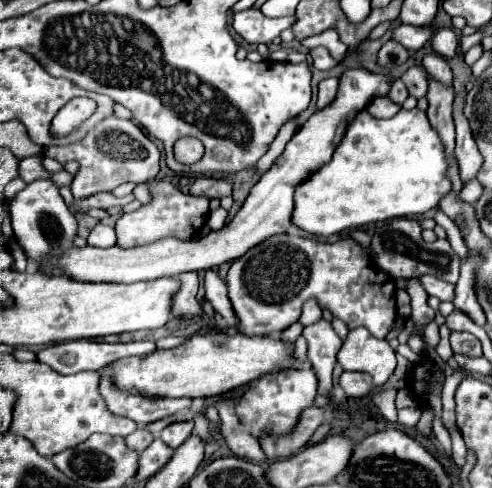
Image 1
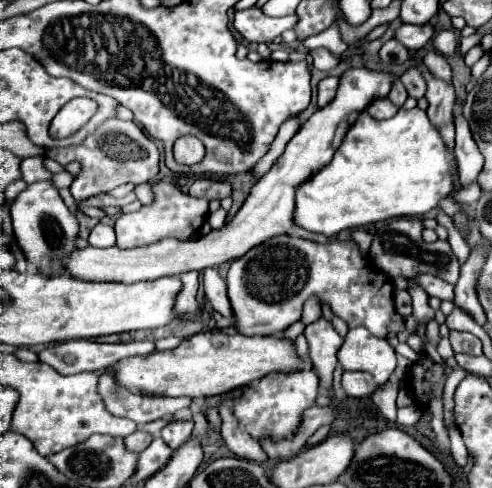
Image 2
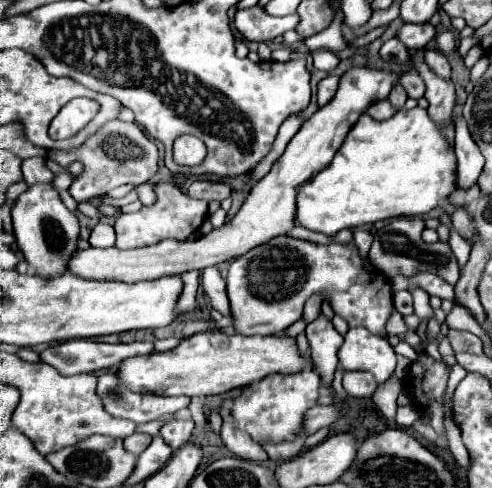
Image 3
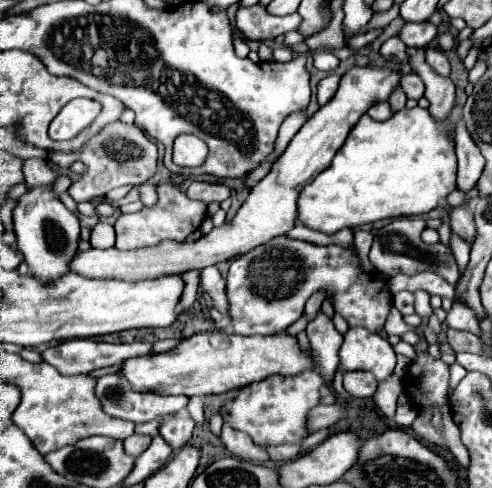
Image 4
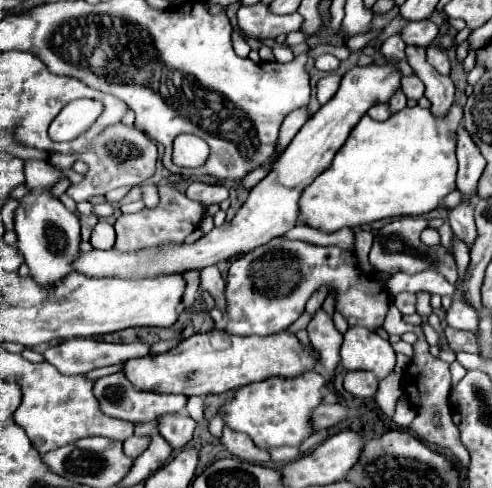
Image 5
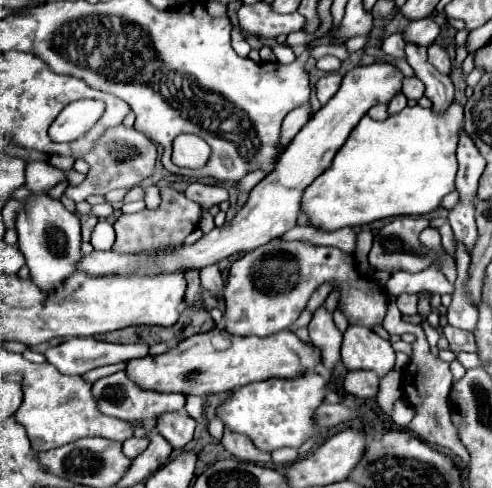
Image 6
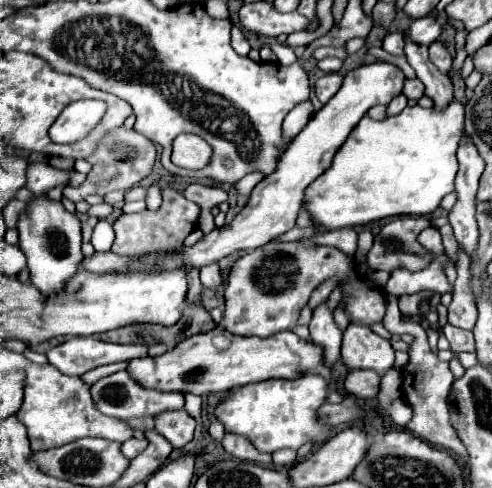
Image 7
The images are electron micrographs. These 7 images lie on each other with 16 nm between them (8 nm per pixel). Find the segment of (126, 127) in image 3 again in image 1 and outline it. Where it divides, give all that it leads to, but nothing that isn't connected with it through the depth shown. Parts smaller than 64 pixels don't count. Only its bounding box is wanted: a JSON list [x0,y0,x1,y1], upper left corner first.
[44,116,158,200]

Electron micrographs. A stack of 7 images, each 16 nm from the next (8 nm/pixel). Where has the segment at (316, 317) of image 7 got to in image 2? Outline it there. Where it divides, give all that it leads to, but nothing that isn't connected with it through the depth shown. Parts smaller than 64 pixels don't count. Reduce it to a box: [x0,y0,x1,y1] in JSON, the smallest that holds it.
[304,316,342,390]

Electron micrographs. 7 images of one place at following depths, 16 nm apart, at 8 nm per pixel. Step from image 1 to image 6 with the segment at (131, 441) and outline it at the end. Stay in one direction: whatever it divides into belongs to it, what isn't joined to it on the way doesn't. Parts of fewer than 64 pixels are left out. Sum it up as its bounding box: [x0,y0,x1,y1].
[122,436,148,458]

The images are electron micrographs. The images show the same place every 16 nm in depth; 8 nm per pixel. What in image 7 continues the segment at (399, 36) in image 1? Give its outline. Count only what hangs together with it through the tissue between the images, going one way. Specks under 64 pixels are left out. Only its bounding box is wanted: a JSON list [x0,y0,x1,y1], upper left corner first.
[406,16,442,44]

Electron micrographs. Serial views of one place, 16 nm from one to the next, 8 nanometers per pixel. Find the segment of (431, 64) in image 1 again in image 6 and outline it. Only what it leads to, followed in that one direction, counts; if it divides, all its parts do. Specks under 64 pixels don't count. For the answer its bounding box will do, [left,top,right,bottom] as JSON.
[428,42,452,74]

